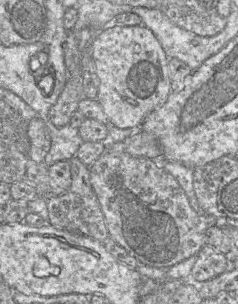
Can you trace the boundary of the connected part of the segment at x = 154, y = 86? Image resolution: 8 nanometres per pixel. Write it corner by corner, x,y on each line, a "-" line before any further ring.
109,23
97,33
91,43
91,55
99,78
97,101
108,119
121,129
140,129
145,117
162,106
171,93
168,56
154,33
142,25
116,25

